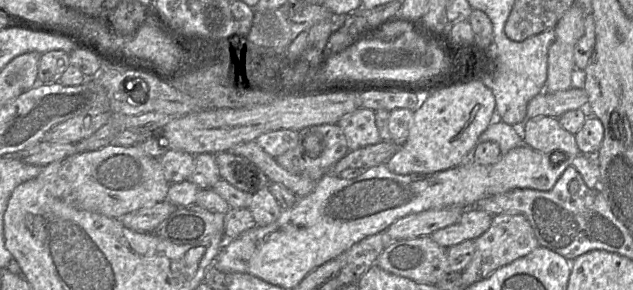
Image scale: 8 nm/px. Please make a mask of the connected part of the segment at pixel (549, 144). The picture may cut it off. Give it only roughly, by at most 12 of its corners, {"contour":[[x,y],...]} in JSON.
{"contour":[[558,118],[526,119],[524,144],[546,154],[581,153],[575,135]]}

